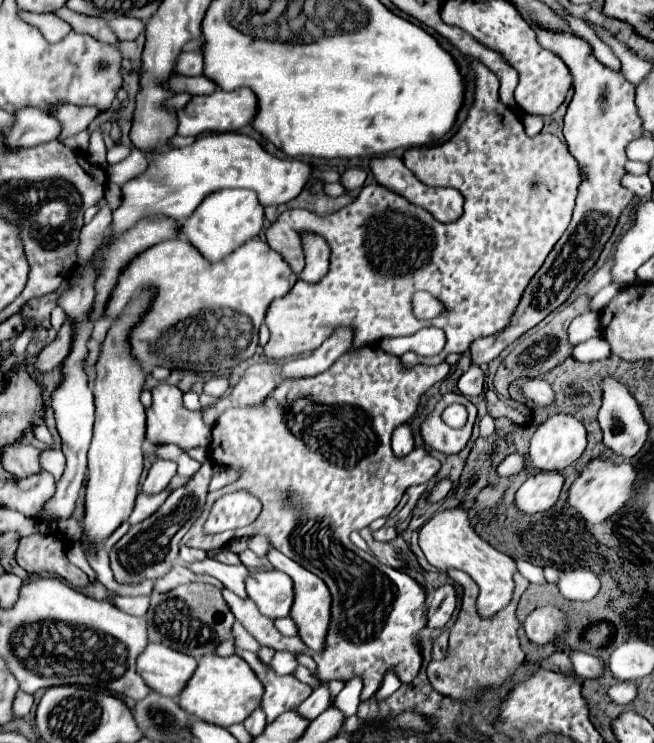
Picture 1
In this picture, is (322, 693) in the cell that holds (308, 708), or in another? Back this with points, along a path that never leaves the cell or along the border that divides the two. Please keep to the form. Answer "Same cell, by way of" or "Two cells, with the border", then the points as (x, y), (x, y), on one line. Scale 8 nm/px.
Same cell, by way of (309, 701)

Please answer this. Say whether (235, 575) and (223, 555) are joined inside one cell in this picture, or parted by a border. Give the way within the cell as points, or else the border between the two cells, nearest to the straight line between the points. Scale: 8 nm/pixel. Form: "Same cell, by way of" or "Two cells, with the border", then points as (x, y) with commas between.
Two cells, with the border (208, 557), (213, 557), (215, 560), (219, 560), (220, 562), (222, 562), (222, 564), (228, 564), (228, 566), (235, 566), (241, 564)

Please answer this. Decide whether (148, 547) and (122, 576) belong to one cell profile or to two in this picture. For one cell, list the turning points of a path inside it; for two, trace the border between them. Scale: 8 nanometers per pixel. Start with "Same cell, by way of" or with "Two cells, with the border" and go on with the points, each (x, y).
Same cell, by way of (132, 572)

